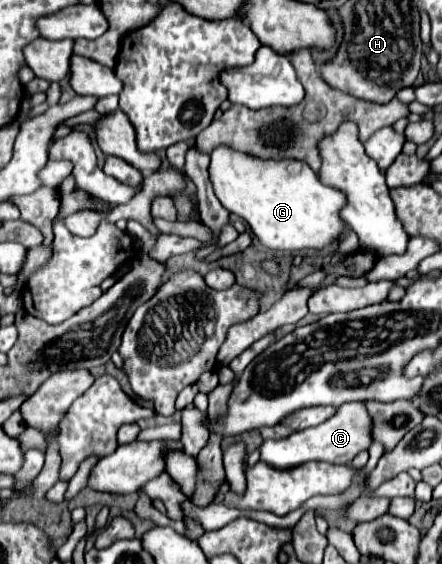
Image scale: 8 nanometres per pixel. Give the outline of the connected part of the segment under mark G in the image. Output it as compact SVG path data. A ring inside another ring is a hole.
M216 147L210 153L208 173L218 201L230 213L242 217L268 249L324 249L346 231L338 215L346 197L338 189L320 183L318 175L306 163L292 159L252 159L252 155L244 155L242 151Z

